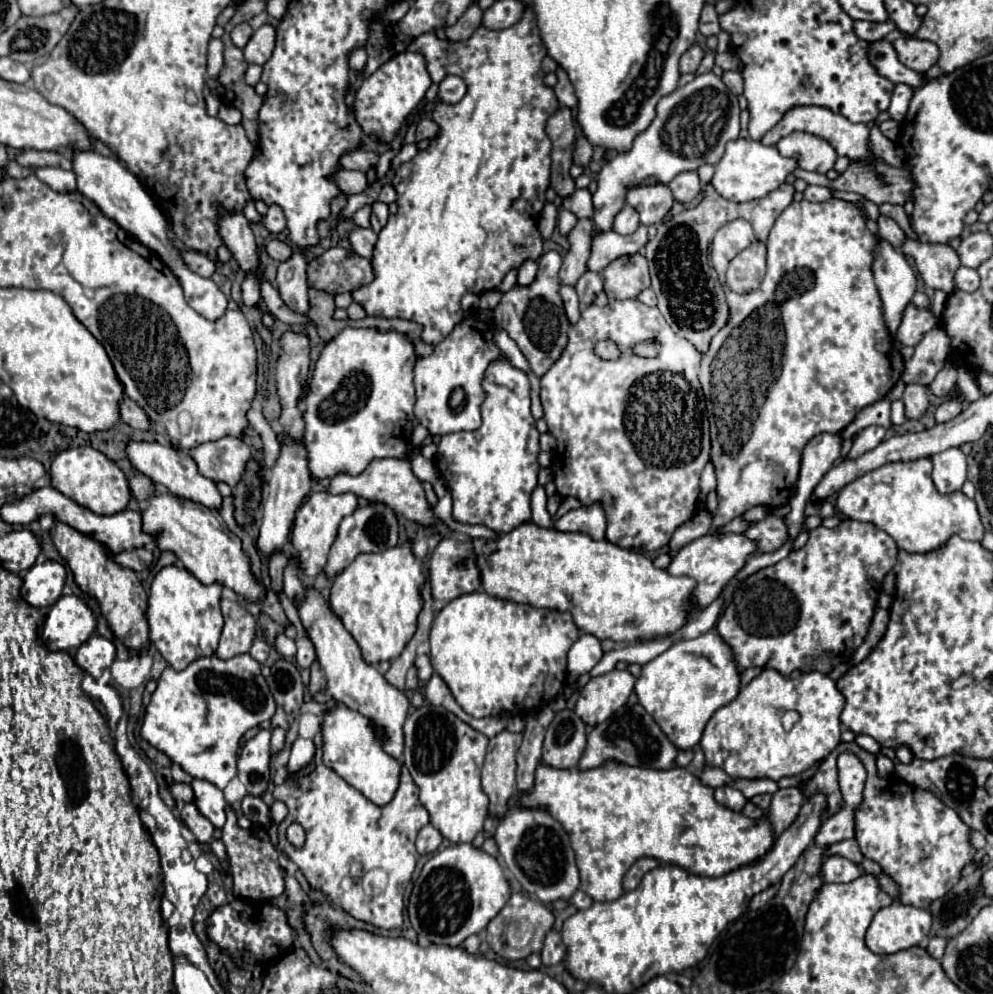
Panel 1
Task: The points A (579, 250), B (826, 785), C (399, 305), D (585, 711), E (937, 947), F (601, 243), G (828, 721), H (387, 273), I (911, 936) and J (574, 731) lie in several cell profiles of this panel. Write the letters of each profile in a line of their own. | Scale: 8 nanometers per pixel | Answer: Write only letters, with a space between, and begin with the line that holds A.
A
B
C H
D
E
F
G
I
J

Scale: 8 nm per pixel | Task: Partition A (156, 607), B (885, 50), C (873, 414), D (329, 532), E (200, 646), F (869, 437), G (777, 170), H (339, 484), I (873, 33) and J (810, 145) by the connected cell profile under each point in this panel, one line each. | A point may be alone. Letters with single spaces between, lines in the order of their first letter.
A E
B
C
D
F
G
H
I
J

